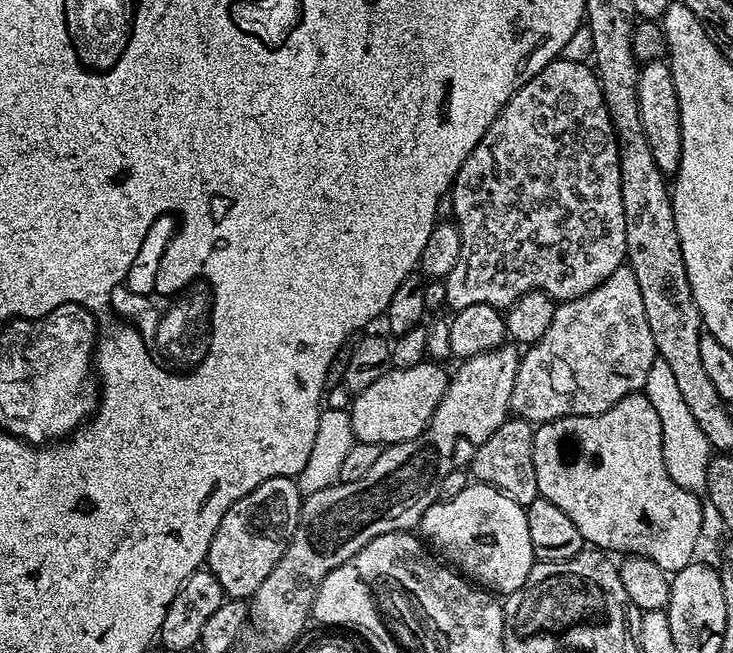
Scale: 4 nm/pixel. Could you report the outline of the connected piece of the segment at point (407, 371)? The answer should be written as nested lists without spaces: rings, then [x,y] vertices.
[[[425,362],[409,368],[392,368],[384,372],[382,378],[378,378],[378,382],[370,382],[370,386],[366,386],[366,390],[355,393],[353,400],[356,401],[350,404],[350,411],[357,441],[362,444],[387,446],[401,444],[422,434],[422,430],[428,427],[438,402],[442,402],[442,394],[448,388],[449,373],[447,371],[444,373],[440,368],[443,367],[436,362]]]

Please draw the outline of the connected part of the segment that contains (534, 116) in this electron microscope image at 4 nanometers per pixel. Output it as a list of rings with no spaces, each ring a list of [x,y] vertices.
[[[557,58],[551,60],[543,70],[530,82],[526,82],[506,102],[506,106],[494,118],[486,134],[474,146],[470,158],[462,162],[462,170],[458,170],[453,182],[450,195],[453,201],[480,200],[480,220],[459,220],[455,226],[460,231],[462,246],[460,260],[454,270],[446,277],[444,298],[447,307],[459,310],[475,304],[489,304],[491,308],[507,310],[516,300],[528,292],[542,291],[556,302],[577,300],[579,296],[590,294],[603,280],[608,280],[614,270],[618,270],[625,263],[628,251],[626,250],[626,218],[622,206],[622,182],[620,181],[620,146],[616,138],[616,131],[612,129],[612,120],[608,117],[608,107],[604,104],[604,95],[600,89],[600,80],[595,71],[587,63],[579,64],[573,60]]]

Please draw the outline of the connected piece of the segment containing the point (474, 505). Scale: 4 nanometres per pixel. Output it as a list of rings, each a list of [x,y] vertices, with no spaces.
[[[472,482],[460,492],[453,492],[447,498],[441,498],[429,506],[426,514],[422,514],[418,532],[455,571],[463,574],[471,583],[493,594],[517,592],[526,582],[536,560],[524,510],[525,505],[514,502],[498,489],[491,488],[488,484]]]

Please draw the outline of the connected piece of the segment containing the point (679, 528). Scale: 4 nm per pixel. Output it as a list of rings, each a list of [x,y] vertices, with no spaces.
[[[643,391],[630,393],[626,398],[619,400],[610,410],[597,416],[563,416],[561,420],[548,420],[545,424],[539,425],[532,433],[532,457],[540,495],[545,496],[550,502],[554,502],[554,506],[558,506],[558,510],[562,510],[566,514],[566,518],[570,518],[570,522],[574,522],[574,526],[578,526],[582,538],[591,547],[597,550],[607,550],[609,553],[624,552],[620,554],[641,556],[643,560],[654,562],[654,566],[658,566],[669,574],[675,574],[678,570],[685,568],[687,564],[693,563],[695,556],[692,555],[696,552],[696,543],[701,543],[702,540],[700,535],[702,502],[695,493],[682,490],[682,486],[678,486],[674,482],[674,478],[670,478],[670,474],[666,474],[666,462],[662,458],[662,422],[658,422],[658,414],[655,413],[654,406],[650,406],[650,402],[644,397]]]

